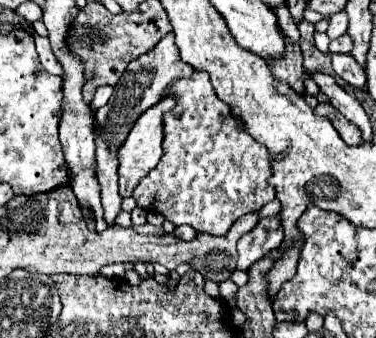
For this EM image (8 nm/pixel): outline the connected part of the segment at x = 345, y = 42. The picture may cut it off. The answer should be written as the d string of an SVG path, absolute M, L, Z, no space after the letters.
M343 34L341 38L333 40L329 44L329 50L335 54L335 52L351 52L351 36L349 34Z

